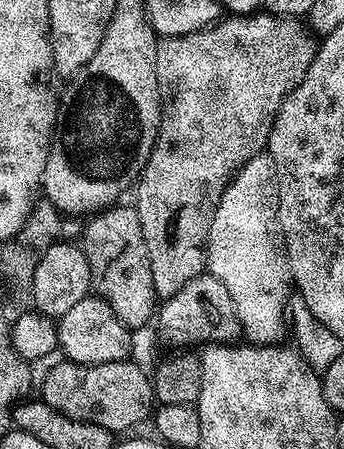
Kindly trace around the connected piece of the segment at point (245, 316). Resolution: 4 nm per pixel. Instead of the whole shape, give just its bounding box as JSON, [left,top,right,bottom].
[206,152,292,345]

